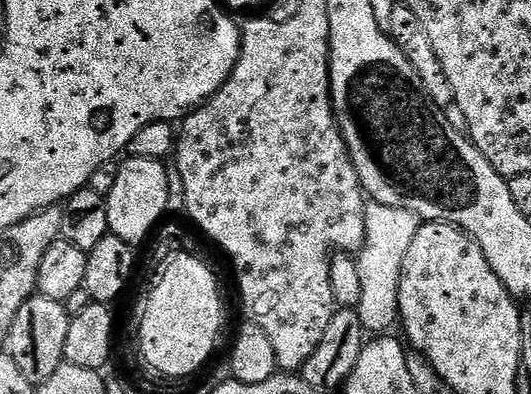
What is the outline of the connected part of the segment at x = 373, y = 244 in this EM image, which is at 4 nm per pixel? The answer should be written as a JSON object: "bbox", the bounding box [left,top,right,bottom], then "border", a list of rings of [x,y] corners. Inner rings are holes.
{"bbox":[356,203,420,334],"border":[[[371,203],[366,210],[366,241],[362,243],[356,259],[360,270],[361,300],[356,311],[367,334],[386,334],[399,323],[400,278],[404,258],[420,227],[418,216],[412,210],[396,206]]]}

